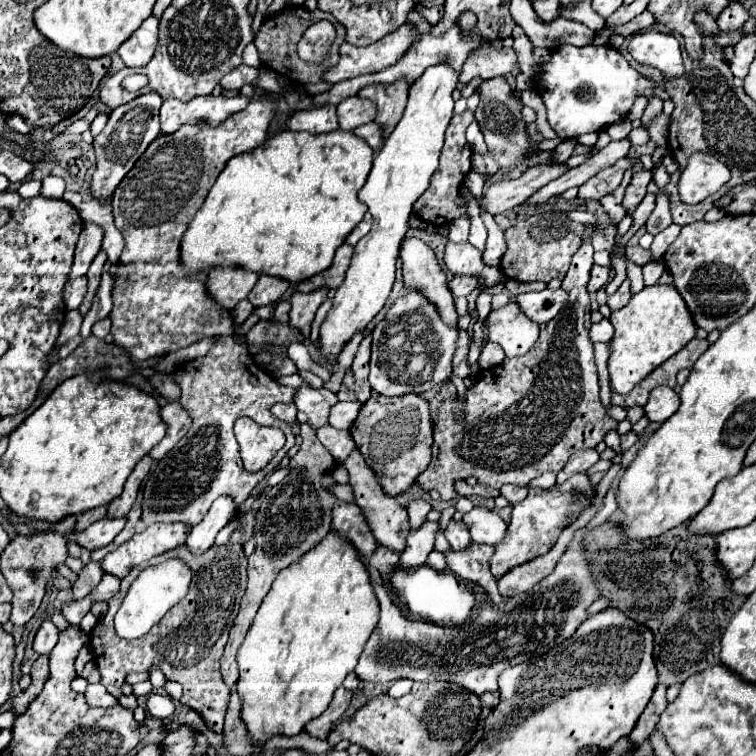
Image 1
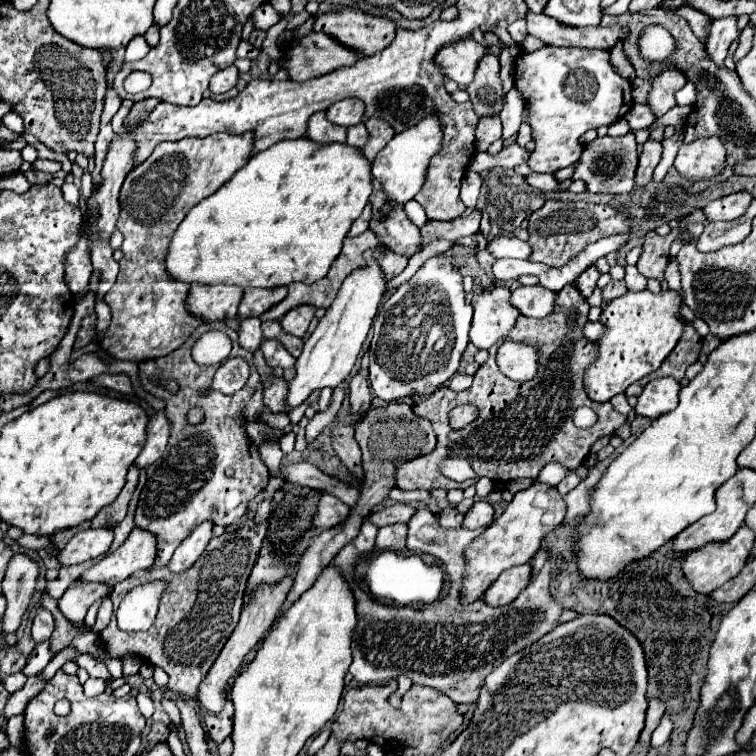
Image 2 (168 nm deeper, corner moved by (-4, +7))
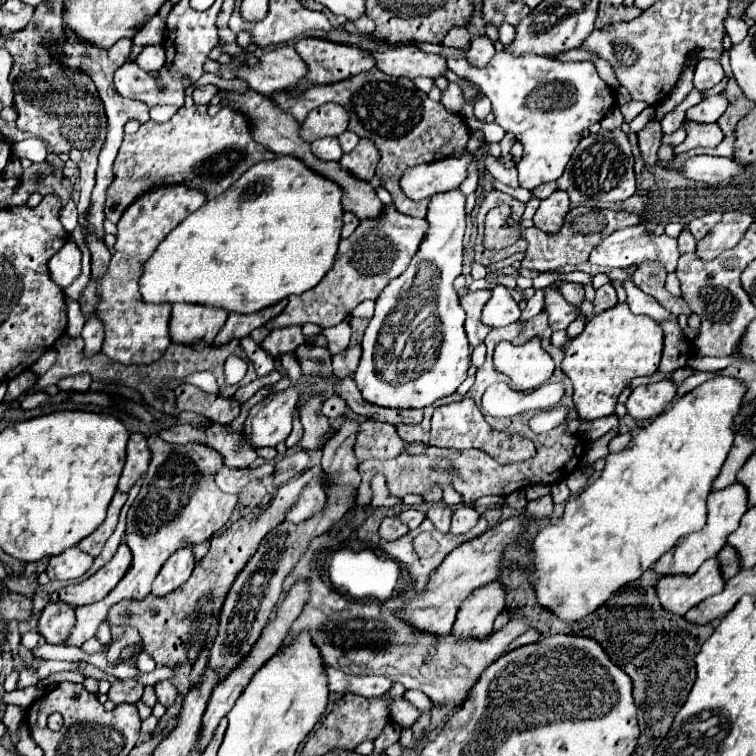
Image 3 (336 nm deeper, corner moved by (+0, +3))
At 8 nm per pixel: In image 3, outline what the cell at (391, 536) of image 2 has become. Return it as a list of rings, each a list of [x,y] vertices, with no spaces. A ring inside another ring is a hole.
[[[385,518],[379,526],[379,536],[381,536],[381,544],[385,542],[391,542],[391,540],[397,540],[401,536],[405,536],[409,532],[409,528],[399,522],[397,518]]]

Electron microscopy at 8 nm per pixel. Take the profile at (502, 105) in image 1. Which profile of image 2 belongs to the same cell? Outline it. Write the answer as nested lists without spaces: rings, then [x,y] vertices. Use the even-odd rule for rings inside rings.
[[[487,52],[475,70],[473,82],[467,86],[469,100],[477,116],[499,114],[505,102],[505,94],[499,78],[499,58],[493,52]]]

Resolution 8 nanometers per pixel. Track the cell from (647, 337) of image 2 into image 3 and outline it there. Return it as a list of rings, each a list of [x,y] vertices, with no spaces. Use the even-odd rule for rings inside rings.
[[[627,302],[595,314],[585,330],[567,346],[561,370],[573,382],[573,402],[581,420],[597,420],[615,412],[615,400],[637,376],[657,370],[663,352],[663,332],[649,316],[635,316]]]

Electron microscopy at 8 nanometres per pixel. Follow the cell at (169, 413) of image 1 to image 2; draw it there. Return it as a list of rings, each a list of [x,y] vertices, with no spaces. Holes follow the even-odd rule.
[[[157,412],[147,424],[147,440],[143,444],[141,454],[135,458],[135,466],[147,468],[149,464],[153,464],[163,454],[167,440],[169,440],[169,422],[165,420],[163,412]]]

